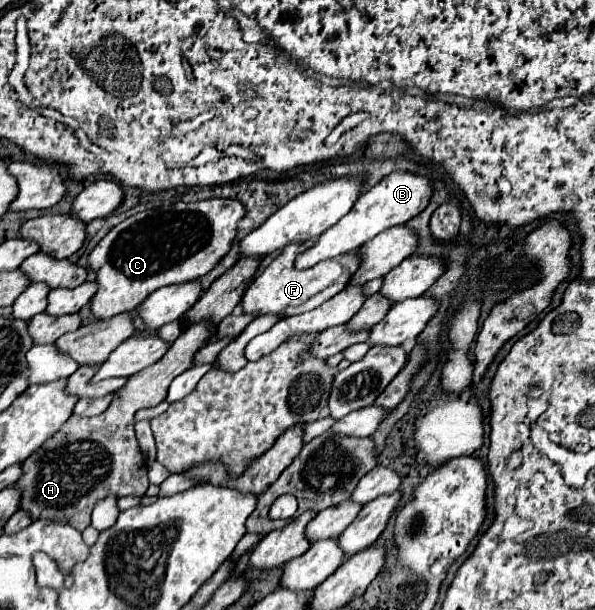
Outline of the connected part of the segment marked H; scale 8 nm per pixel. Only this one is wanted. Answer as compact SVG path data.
M194 324L186 328L168 352L150 368L130 376L122 388L112 394L110 406L92 418L68 418L68 422L36 450L22 464L22 476L16 486L20 488L20 510L32 520L66 518L76 530L90 526L90 514L96 502L108 496L144 496L148 488L146 462L140 454L134 436L134 414L140 408L150 408L166 398L170 382L190 368L192 356L200 344L208 340L208 328Z

